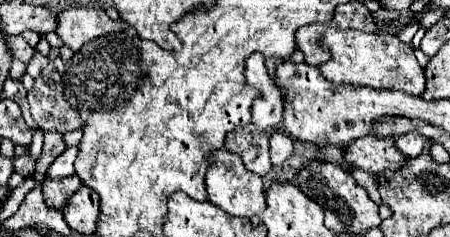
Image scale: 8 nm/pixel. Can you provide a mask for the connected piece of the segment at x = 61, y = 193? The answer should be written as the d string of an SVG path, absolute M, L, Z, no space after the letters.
M70 175L58 181L44 181L42 183L42 193L44 193L44 201L48 207L56 207L62 209L62 205L66 205L68 197L80 187L82 183L78 181L78 175Z

